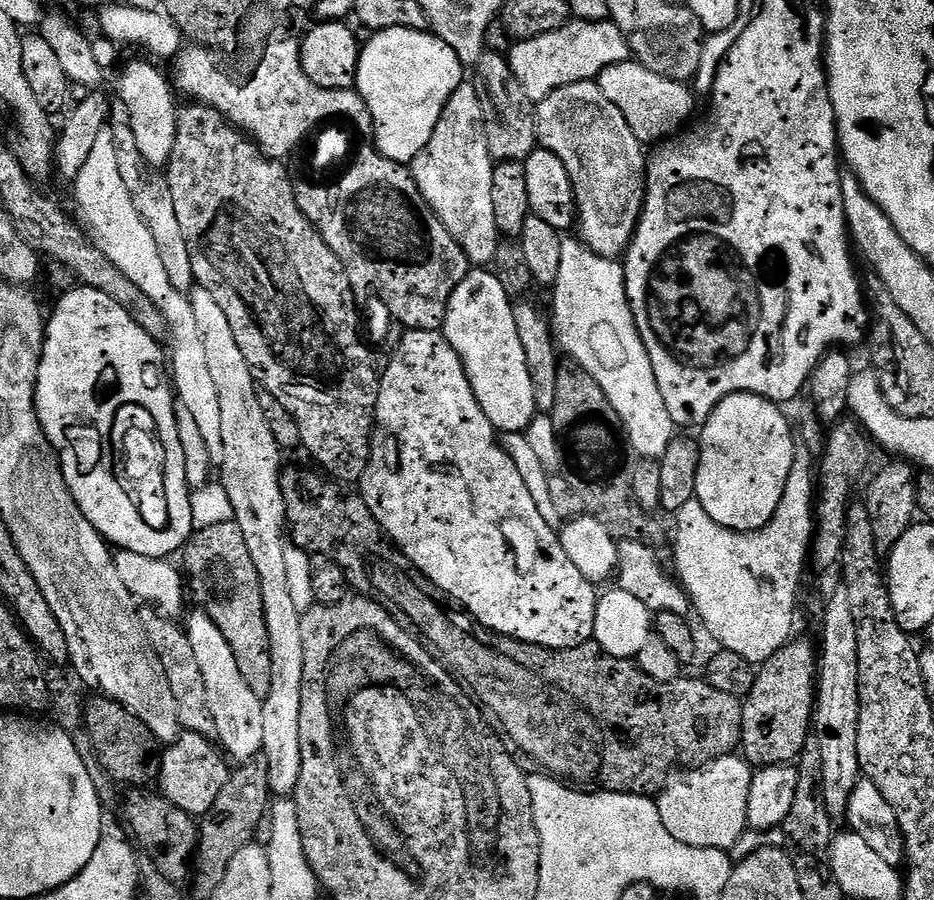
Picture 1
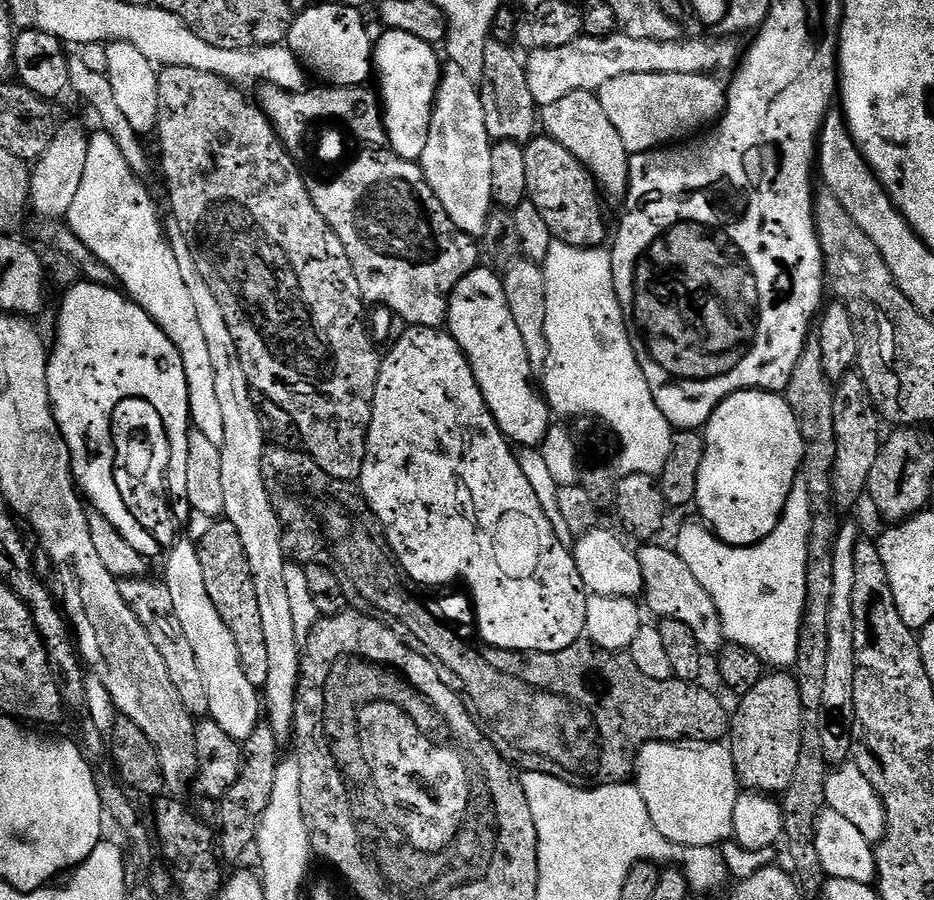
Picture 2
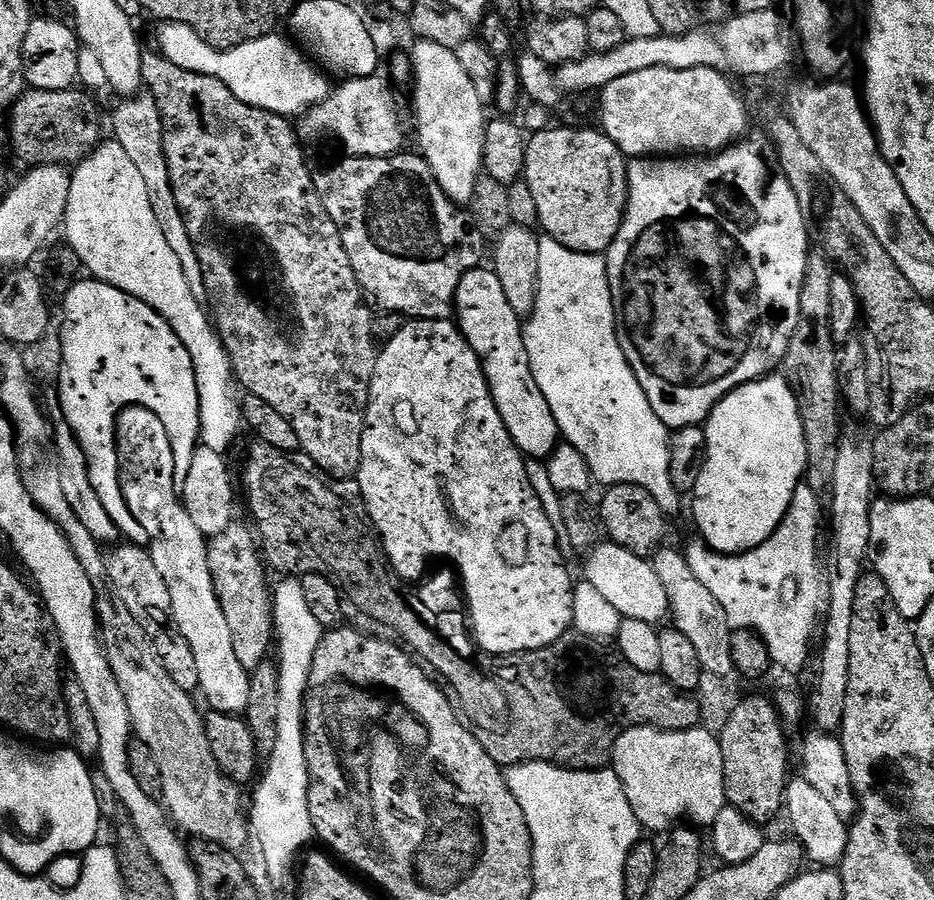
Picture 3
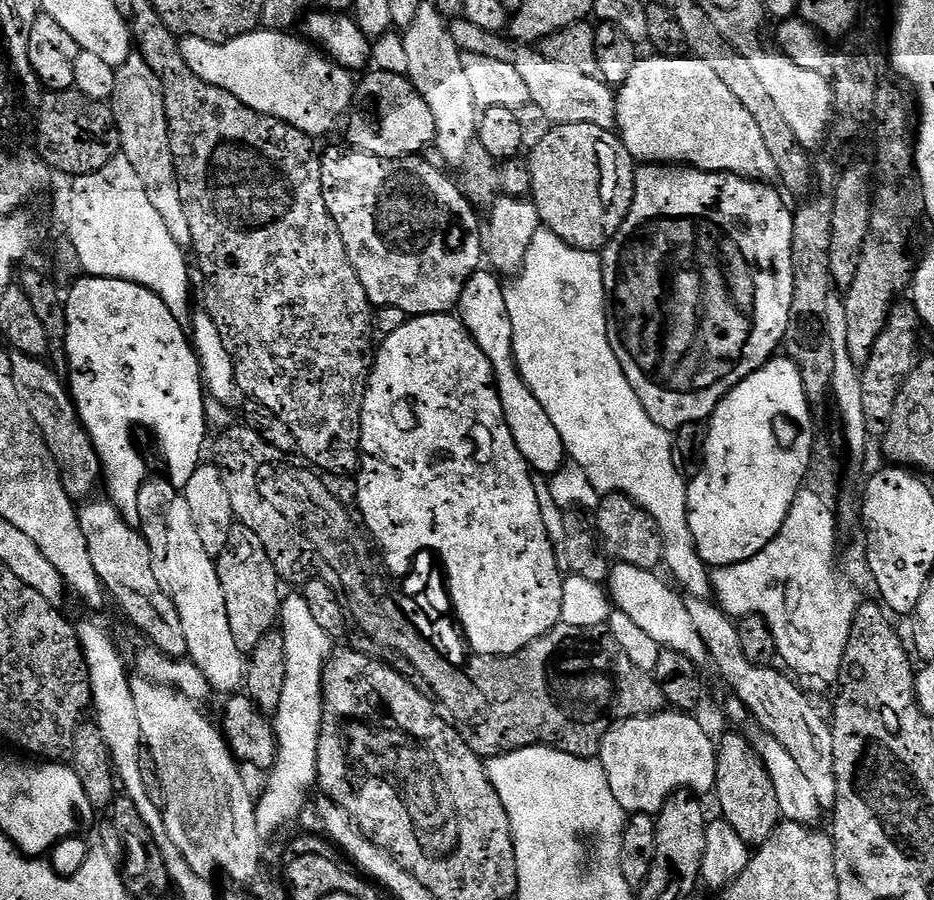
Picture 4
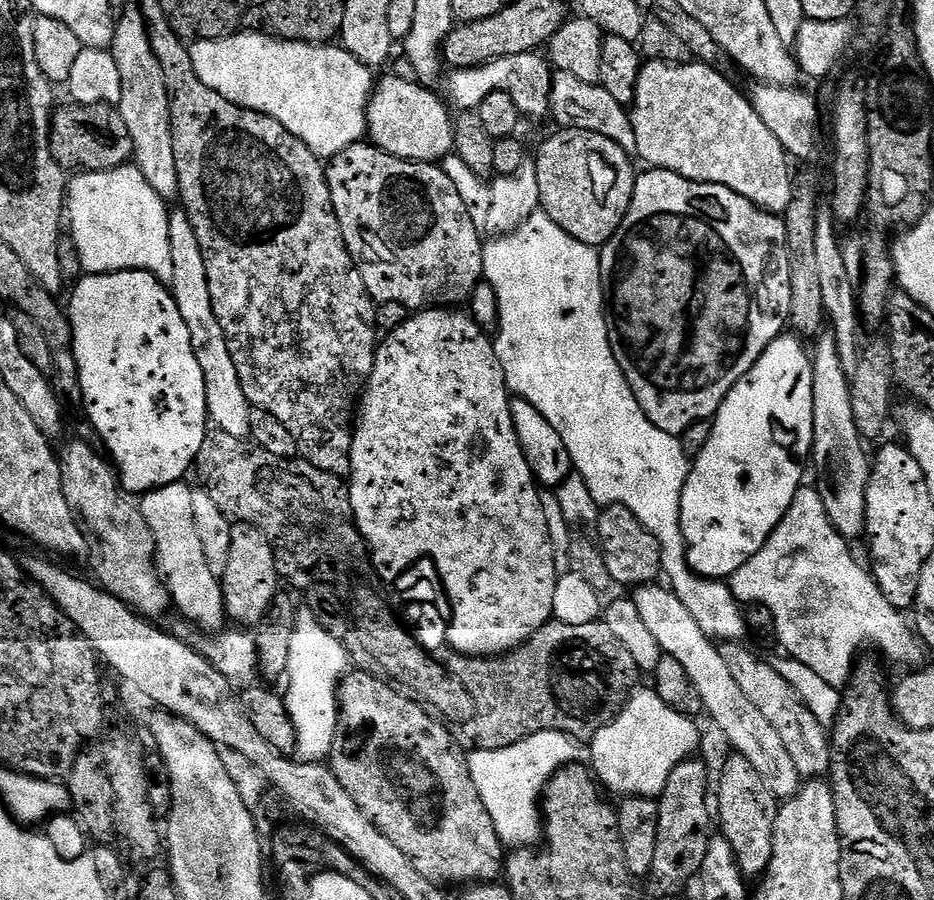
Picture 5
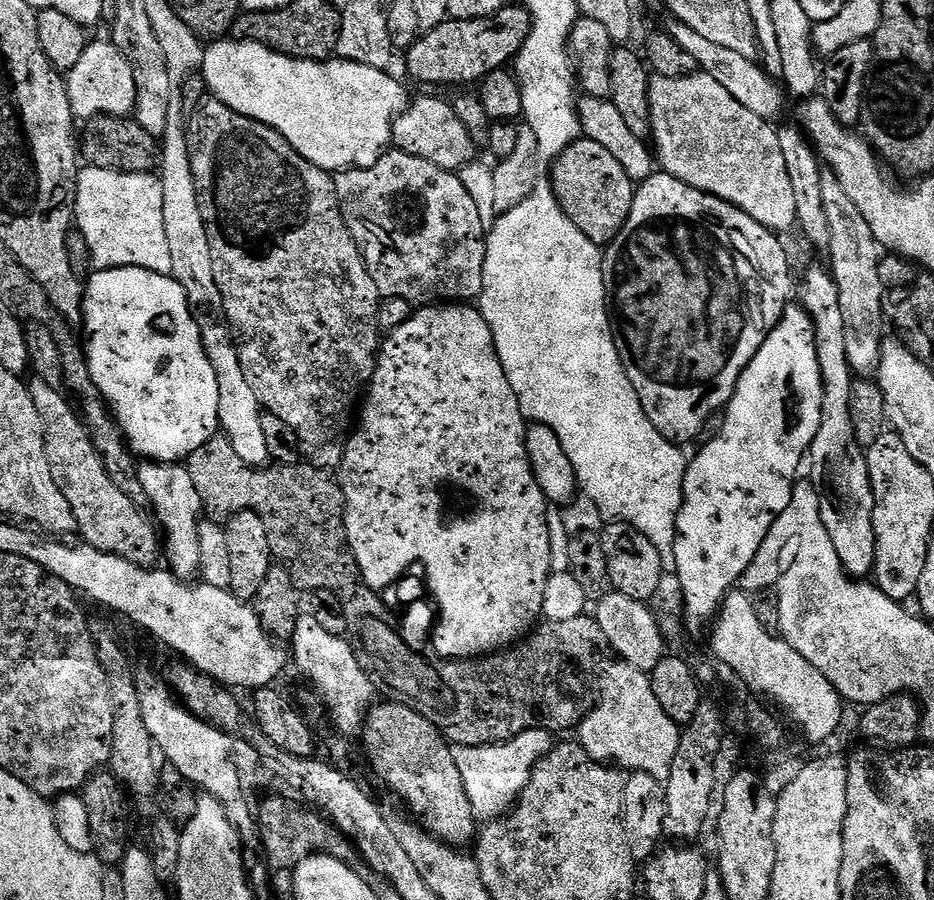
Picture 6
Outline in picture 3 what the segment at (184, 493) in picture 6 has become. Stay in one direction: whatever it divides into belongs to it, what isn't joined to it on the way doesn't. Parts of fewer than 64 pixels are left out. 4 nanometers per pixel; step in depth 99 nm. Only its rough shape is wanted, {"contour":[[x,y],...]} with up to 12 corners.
{"contour":[[141,467],[146,526],[172,620],[213,712],[242,714],[250,674],[210,578],[208,540],[177,489]]}

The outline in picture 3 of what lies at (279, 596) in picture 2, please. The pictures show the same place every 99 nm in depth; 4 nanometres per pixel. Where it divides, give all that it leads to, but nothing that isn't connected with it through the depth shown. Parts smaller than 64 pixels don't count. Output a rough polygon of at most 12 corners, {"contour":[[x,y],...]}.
{"contour":[[151,94],[121,99],[111,135],[146,181],[150,210],[207,301],[194,242],[170,186],[164,127]]}

